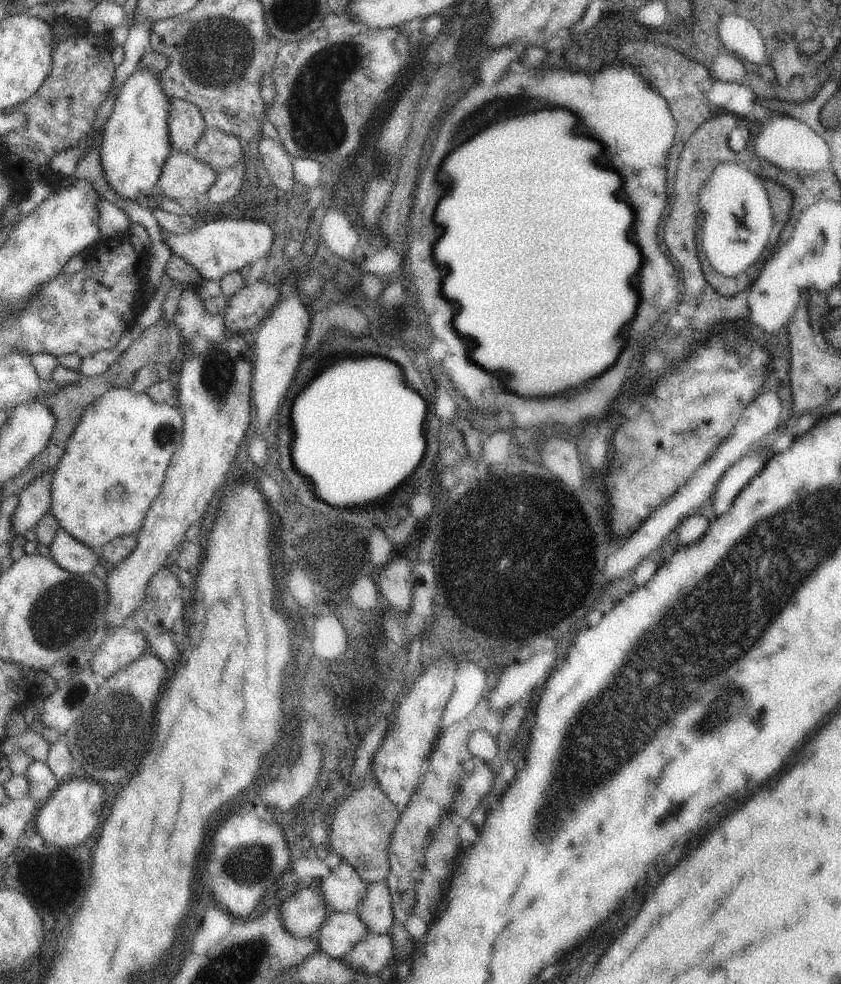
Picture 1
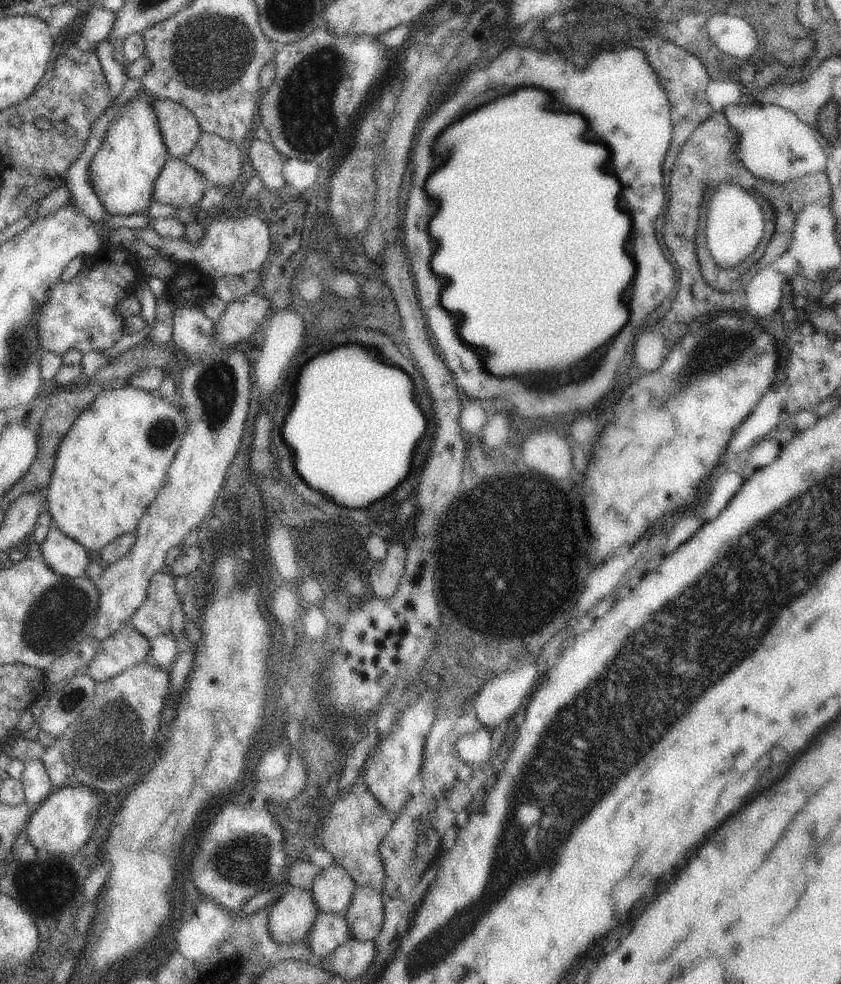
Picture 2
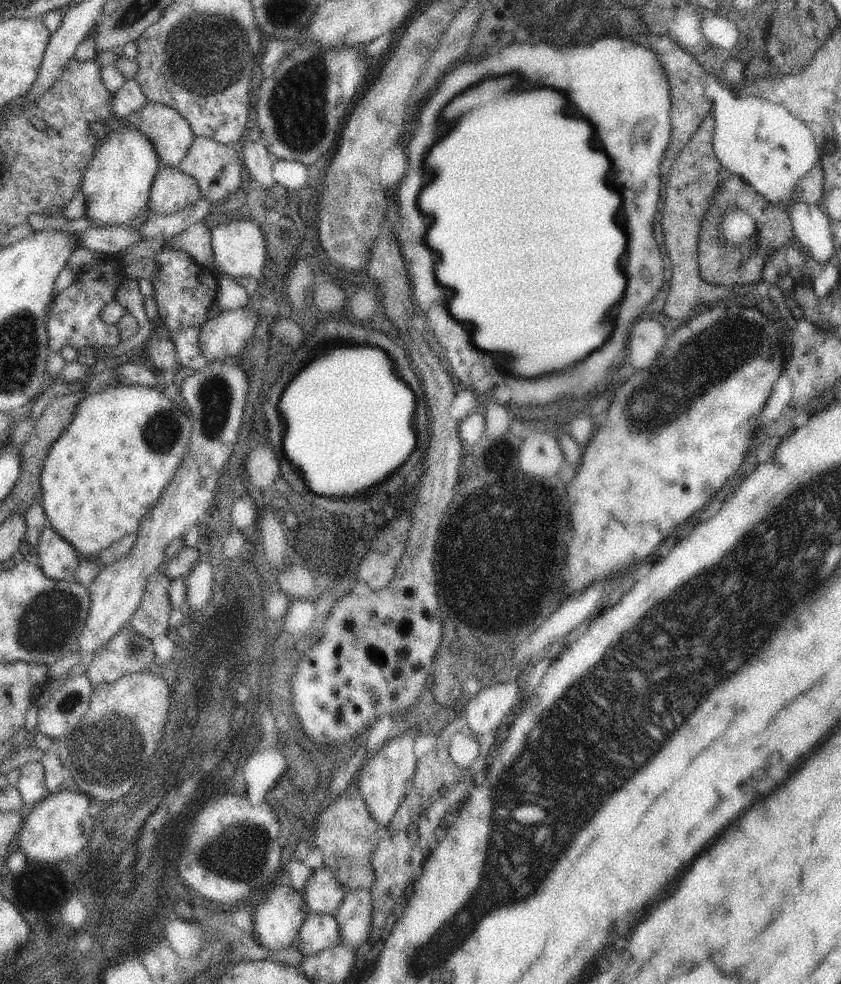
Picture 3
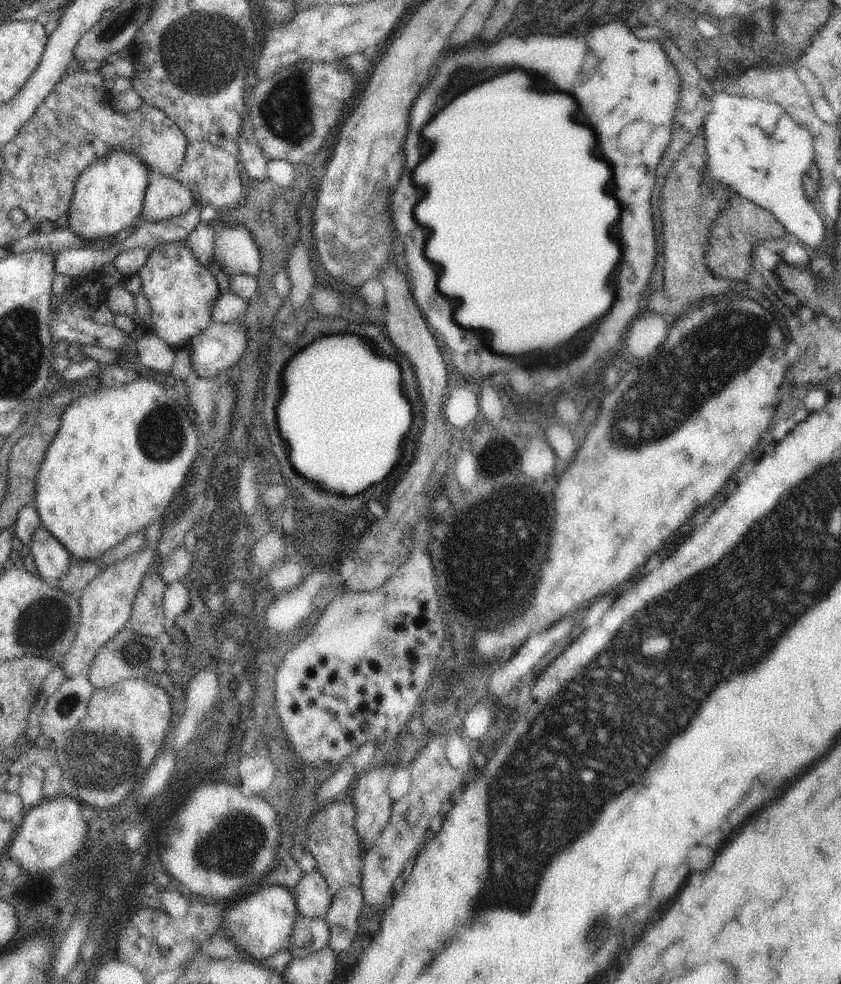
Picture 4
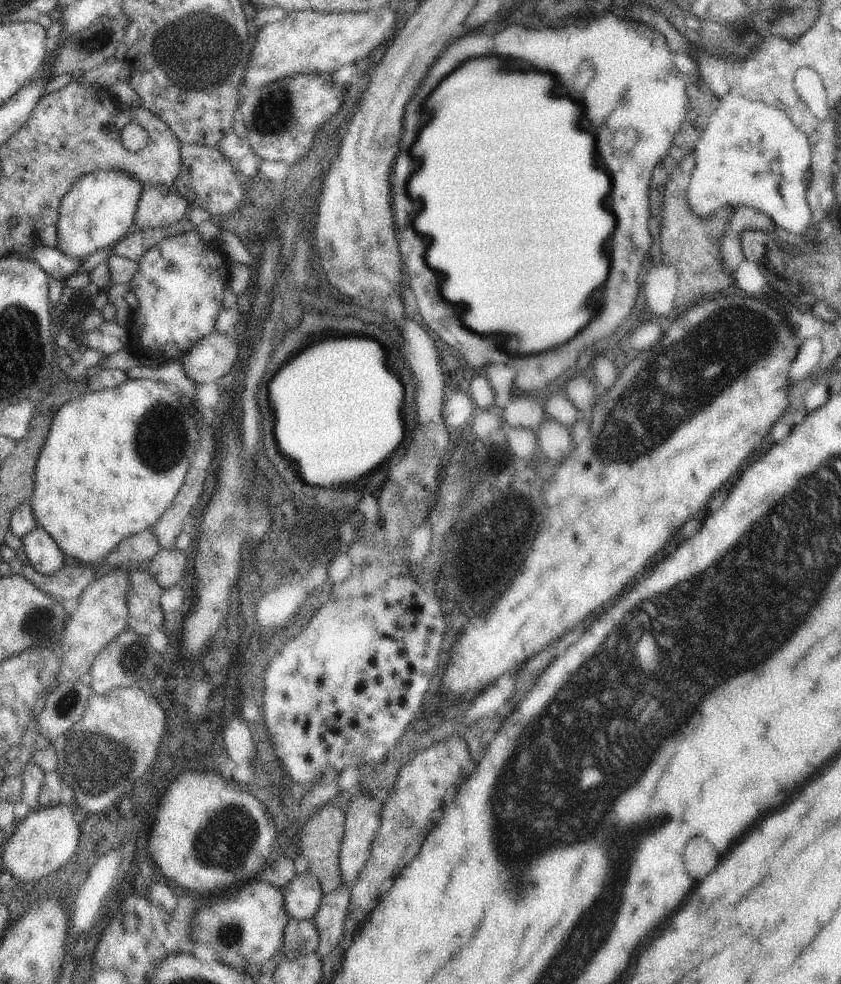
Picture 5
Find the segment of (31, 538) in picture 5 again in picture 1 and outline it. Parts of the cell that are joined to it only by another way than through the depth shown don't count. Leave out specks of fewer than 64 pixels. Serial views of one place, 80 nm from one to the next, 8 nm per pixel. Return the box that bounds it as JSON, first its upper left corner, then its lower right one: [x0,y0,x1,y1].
[49,528,99,574]

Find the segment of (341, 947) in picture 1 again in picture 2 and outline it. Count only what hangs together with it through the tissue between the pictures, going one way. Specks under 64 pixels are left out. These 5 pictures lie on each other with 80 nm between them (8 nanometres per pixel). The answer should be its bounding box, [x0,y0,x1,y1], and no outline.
[307,912,352,961]

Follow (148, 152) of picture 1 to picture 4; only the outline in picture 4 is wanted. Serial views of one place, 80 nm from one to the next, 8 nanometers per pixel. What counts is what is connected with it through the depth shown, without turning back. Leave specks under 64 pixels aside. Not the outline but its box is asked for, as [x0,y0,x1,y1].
[67,148,151,242]

